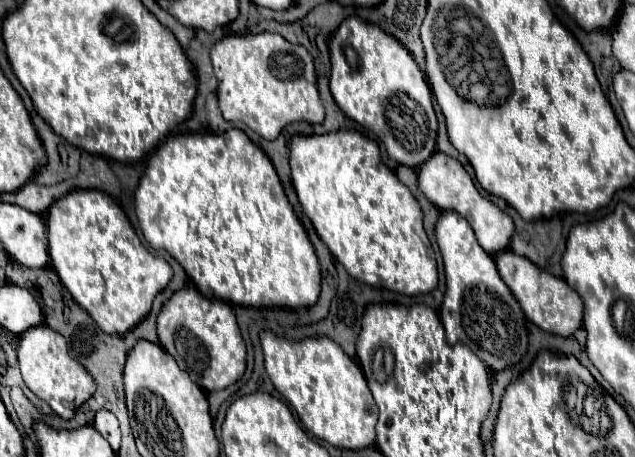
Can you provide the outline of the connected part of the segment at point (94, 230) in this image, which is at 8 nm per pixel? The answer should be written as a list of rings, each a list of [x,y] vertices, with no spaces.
[[[75,189],[57,199],[45,215],[47,225],[47,239],[49,239],[49,257],[51,265],[55,267],[61,283],[67,287],[71,297],[95,319],[103,333],[123,335],[131,331],[139,321],[147,317],[151,311],[155,295],[167,287],[169,279],[173,277],[171,265],[151,255],[139,241],[135,229],[131,227],[127,215],[121,207],[103,191],[97,189]]]

